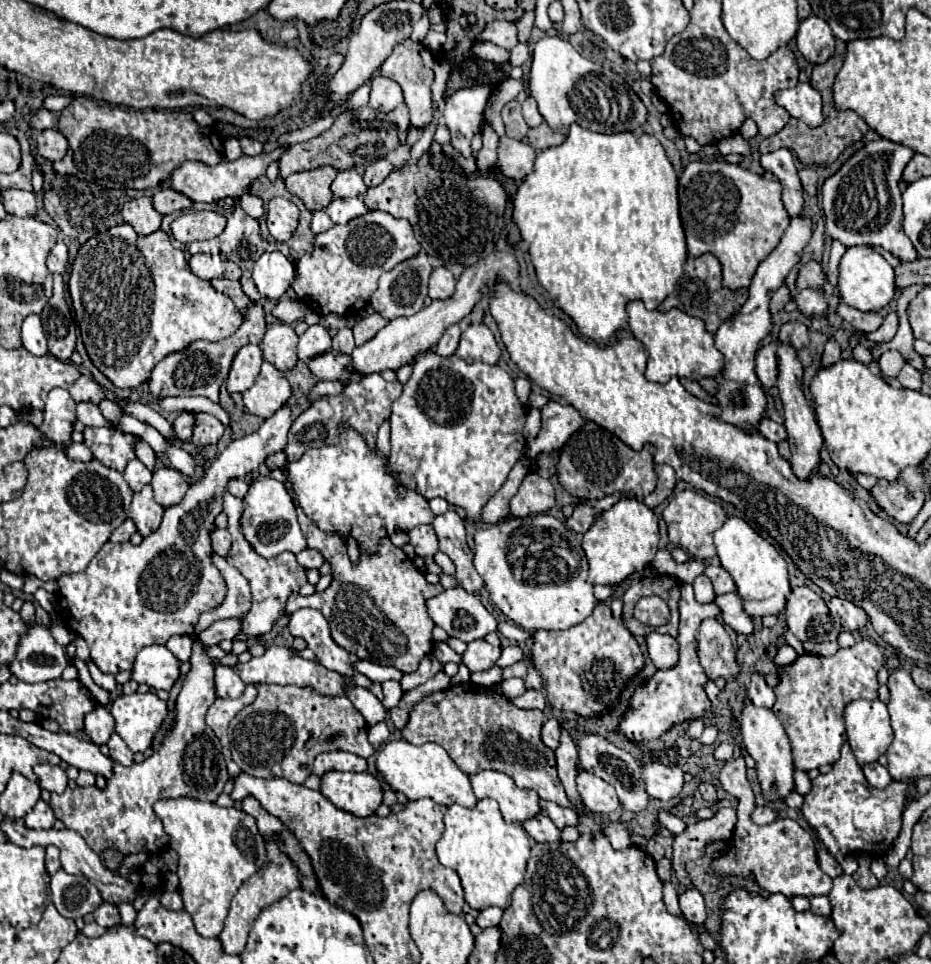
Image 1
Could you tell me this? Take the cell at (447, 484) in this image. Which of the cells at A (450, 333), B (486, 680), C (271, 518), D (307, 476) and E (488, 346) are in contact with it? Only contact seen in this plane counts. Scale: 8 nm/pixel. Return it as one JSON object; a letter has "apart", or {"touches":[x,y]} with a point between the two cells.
{"A":{"touches":[442,355]},"B":"apart","C":"apart","D":{"touches":[404,485]},"E":{"touches":[475,361]}}

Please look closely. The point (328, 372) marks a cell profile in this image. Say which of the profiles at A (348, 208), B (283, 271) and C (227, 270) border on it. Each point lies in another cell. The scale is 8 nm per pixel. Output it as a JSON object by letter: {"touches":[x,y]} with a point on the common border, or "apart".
{"A":"apart","B":"apart","C":"apart"}

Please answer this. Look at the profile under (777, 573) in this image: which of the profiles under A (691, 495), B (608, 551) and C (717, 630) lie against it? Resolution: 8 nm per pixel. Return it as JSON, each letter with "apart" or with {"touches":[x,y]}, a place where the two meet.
{"A":{"touches":[713,540]},"B":"apart","C":"apart"}

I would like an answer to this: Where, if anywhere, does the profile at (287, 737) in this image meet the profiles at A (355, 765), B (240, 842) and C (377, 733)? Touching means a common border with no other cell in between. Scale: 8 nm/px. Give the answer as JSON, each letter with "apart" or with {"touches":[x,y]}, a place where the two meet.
{"A":{"touches":[335,751]},"B":"apart","C":{"touches":[369,740]}}

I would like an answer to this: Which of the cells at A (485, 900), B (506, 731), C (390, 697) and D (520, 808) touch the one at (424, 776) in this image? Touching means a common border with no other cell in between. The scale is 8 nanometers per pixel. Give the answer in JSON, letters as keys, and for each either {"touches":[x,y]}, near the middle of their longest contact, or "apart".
{"A":{"touches":[462,805]},"B":{"touches":[443,749]},"C":"apart","D":{"touches":[471,787]}}

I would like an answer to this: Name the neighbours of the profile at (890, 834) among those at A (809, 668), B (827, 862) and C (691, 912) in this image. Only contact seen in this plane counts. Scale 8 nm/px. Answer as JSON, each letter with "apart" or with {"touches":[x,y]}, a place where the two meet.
{"A":{"touches":[839,754]},"B":{"touches":[830,853]},"C":"apart"}

